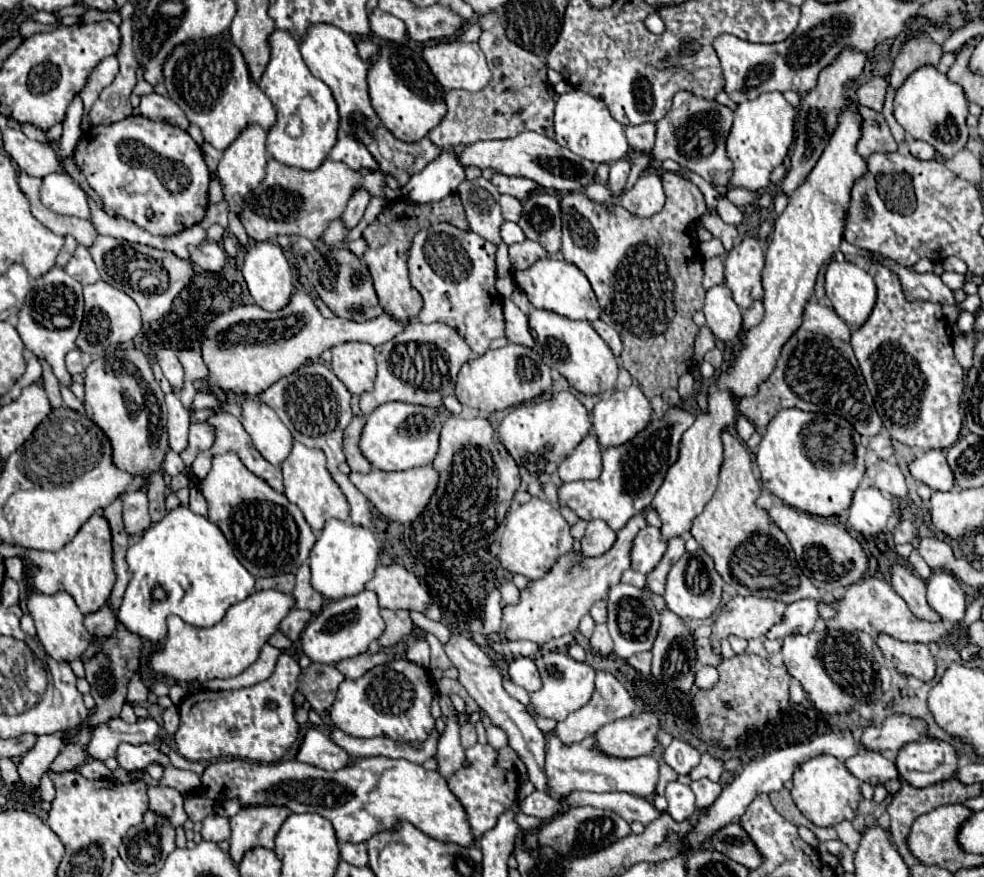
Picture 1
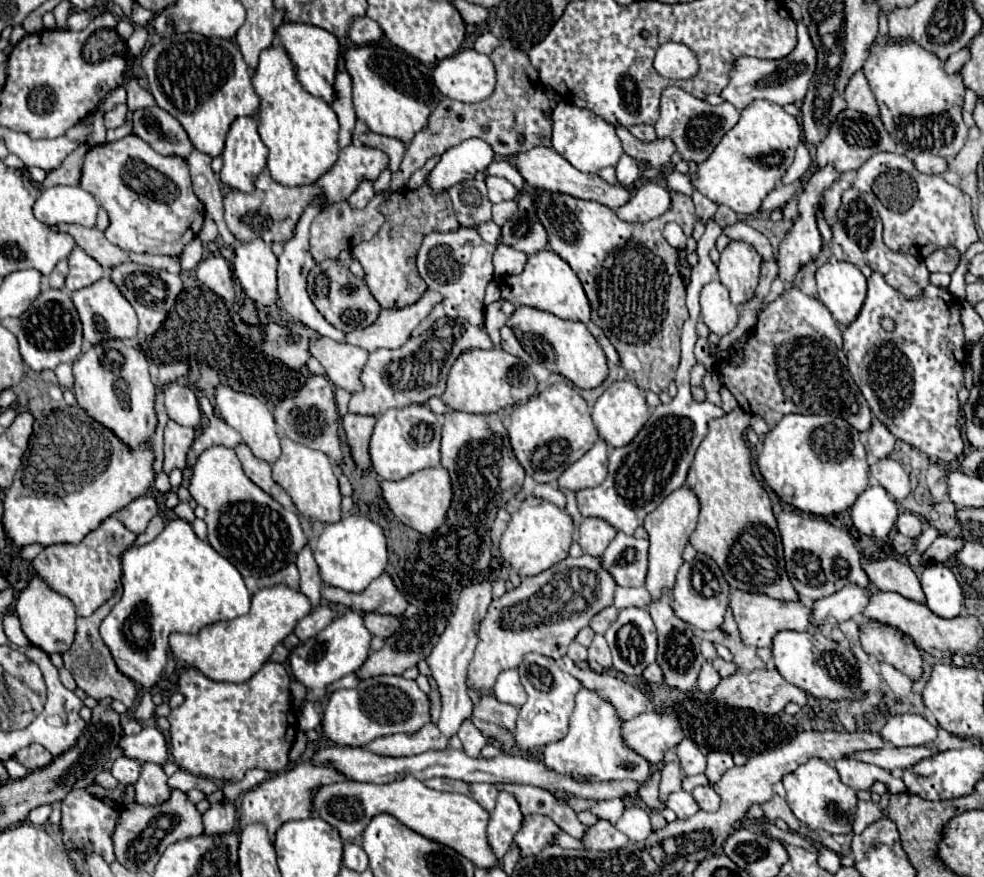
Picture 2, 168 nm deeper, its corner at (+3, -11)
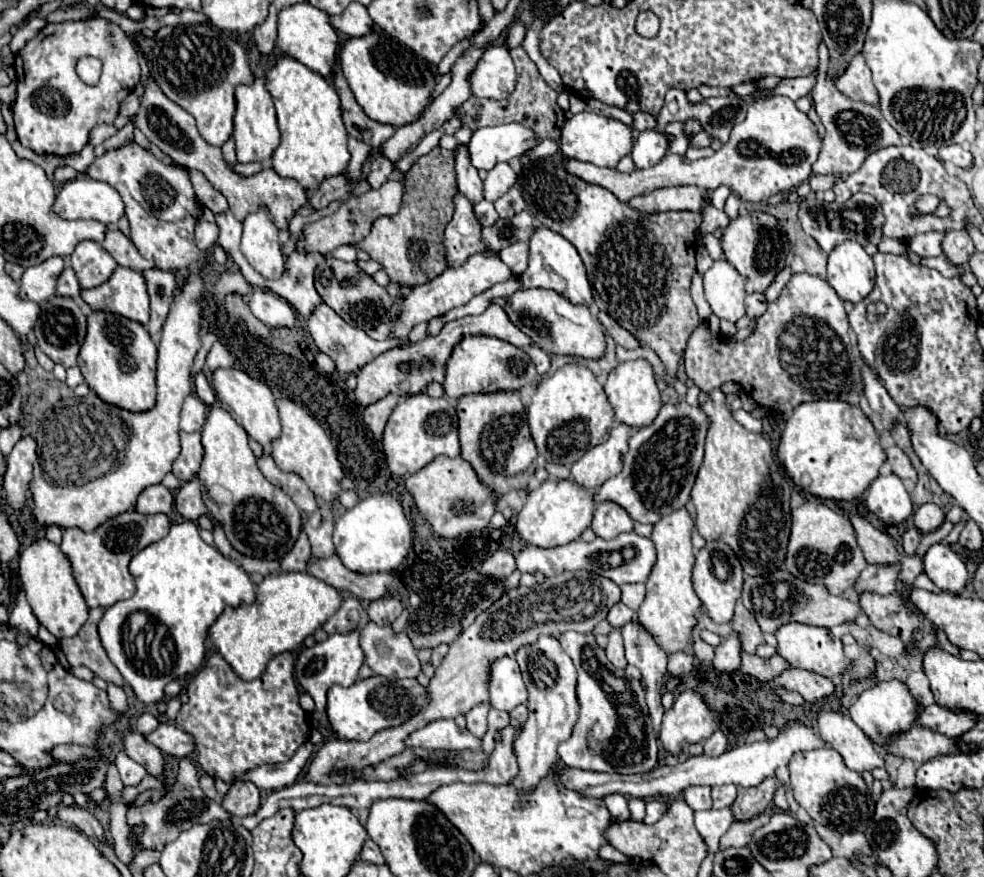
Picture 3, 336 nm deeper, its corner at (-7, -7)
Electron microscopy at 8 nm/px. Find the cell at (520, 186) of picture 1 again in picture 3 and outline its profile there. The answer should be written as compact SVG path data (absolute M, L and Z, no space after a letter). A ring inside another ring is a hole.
M497 164L493 170L489 170L487 178L483 180L483 198L489 202L495 202L499 196L503 196L513 184L517 182L517 174L509 164Z

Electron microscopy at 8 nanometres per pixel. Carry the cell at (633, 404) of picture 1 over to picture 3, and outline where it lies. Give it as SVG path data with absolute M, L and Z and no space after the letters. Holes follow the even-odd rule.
M645 358L621 362L615 370L611 370L607 376L607 382L605 382L605 392L609 396L613 410L615 410L617 422L629 424L633 428L641 428L641 426L651 424L655 420L655 416L659 414L659 408L661 408L659 388L655 384L653 368Z

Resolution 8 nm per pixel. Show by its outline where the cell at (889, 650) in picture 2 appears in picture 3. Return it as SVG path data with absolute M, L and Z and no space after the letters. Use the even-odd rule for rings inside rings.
M861 592L859 604L869 616L871 624L891 636L901 638L907 648L915 650L915 632L919 630L919 612L899 594L879 596L873 592Z

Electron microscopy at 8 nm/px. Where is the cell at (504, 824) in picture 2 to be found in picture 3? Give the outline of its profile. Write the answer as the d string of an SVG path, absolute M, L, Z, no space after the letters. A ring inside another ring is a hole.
M539 636L539 640L535 640L533 644L519 648L517 664L529 692L529 718L521 736L515 740L519 774L513 782L521 790L531 790L545 774L553 770L557 762L557 746L571 736L577 722L577 672L571 658L563 652L559 640L553 636Z

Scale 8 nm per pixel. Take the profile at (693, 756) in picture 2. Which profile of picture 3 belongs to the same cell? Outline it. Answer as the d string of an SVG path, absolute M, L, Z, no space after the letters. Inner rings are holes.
M719 730L711 738L707 738L703 746L705 746L705 756L721 756L727 750L727 734Z

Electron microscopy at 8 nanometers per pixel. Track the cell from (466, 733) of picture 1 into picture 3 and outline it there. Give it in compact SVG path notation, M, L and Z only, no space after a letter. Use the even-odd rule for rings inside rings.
M479 704L475 706L469 714L467 714L467 730L471 734L475 734L477 738L483 738L487 732L487 712L489 712L489 704Z

